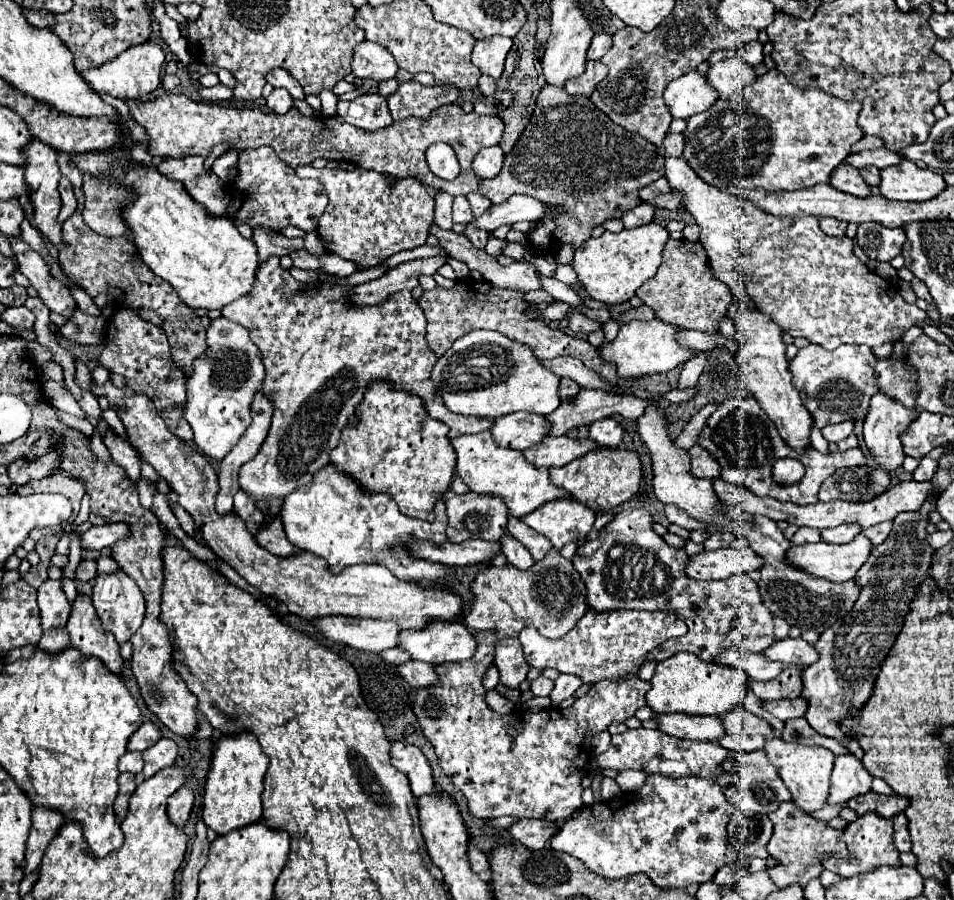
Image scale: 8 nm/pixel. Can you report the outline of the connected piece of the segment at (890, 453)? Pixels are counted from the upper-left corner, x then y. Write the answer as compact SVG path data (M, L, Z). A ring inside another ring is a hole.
M881 391L873 395L867 417L865 417L865 423L863 423L863 437L865 437L865 445L875 455L877 467L875 467L873 473L869 473L869 483L871 485L869 485L869 495L865 495L865 501L869 501L873 495L883 493L889 487L891 471L897 469L905 459L903 447L901 447L901 441L899 441L899 433L905 431L911 425L913 419L917 419L917 409L907 409L901 401L895 401L887 393L881 393Z

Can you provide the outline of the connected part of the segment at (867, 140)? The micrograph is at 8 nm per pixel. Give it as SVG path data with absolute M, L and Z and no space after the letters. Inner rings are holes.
M865 135L861 141L857 141L853 147L851 147L851 155L853 153L859 153L863 149L877 149L877 147L883 147L883 141L879 137L869 137Z

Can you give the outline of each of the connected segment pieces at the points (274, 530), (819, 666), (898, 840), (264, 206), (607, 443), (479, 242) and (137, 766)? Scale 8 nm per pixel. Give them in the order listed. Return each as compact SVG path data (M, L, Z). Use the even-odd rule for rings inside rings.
M275 515L267 527L261 527L259 533L255 535L257 543L271 551L273 555L281 555L281 557L293 557L295 553L299 553L301 549L297 545L293 545L287 537L285 537L285 531L283 531L283 525L281 525L281 519L279 515Z
M929 495L919 511L899 513L893 519L893 531L889 537L871 551L869 559L855 575L855 583L861 585L861 593L853 605L853 613L819 635L815 649L821 657L801 673L801 695L809 701L805 719L819 735L833 737L837 741L849 737L837 723L849 713L855 713L855 709L861 709L861 705L869 699L879 667L893 647L895 637L903 627L903 619L909 613L909 603L915 599L915 593L929 575L927 571L931 567L933 547L929 545L927 525L929 513L935 509L937 499Z
M903 813L895 815L893 817L893 823L895 823L895 847L899 851L911 851L911 835L909 835L909 827L907 827L907 817Z
M263 145L239 153L239 171L231 185L231 203L225 217L247 223L251 229L267 227L281 233L285 227L295 225L303 231L315 231L319 217L327 209L327 193L319 181L299 179L295 169L283 163L277 153Z
M607 417L589 425L589 437L601 447L619 447L623 439L623 427L613 417Z
M467 223L467 229L465 229L465 235L469 237L469 241L477 247L477 249L485 249L487 245L487 239L489 239L489 233L473 227L473 223Z
M127 751L121 759L119 759L119 771L131 771L131 773L141 773L143 769L143 759L139 751Z

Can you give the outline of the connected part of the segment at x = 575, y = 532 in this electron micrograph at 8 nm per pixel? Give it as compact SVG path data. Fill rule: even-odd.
M557 499L549 501L549 505L543 505L541 509L535 509L521 521L545 535L555 549L561 549L567 543L579 543L585 539L585 535L593 529L595 513L579 501Z

